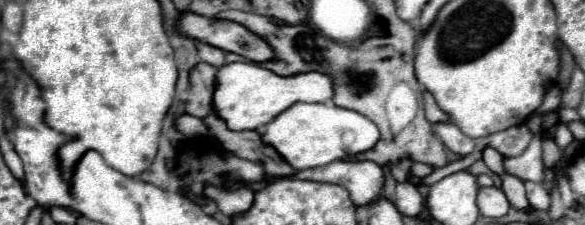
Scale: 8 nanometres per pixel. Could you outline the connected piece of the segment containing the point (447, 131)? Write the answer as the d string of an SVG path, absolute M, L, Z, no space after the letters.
M440 123L436 129L436 135L440 137L440 141L454 153L458 155L468 155L472 153L472 139L466 137L456 125L452 123Z

